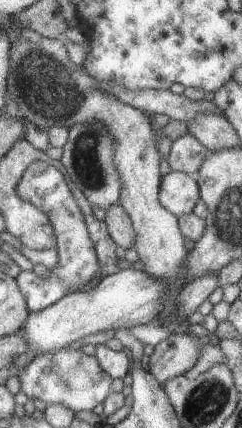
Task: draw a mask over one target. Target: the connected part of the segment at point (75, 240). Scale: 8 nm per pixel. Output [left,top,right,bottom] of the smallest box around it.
[16,161,100,312]

